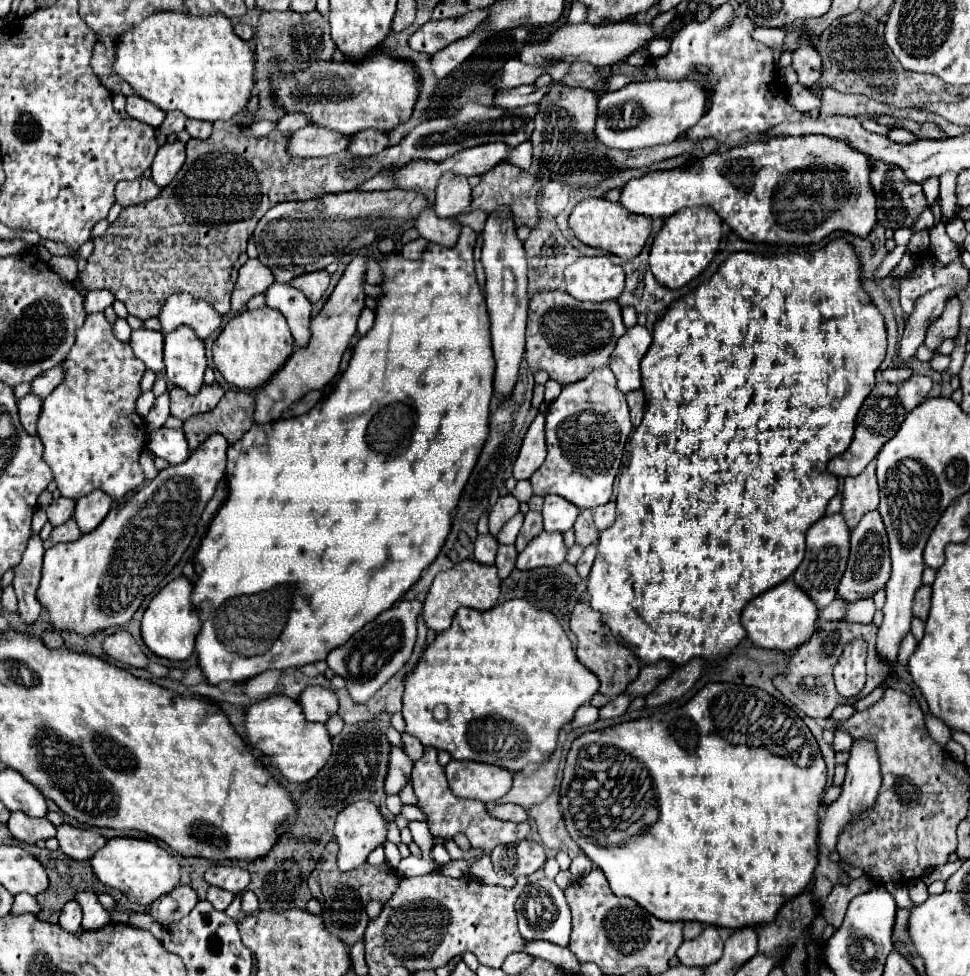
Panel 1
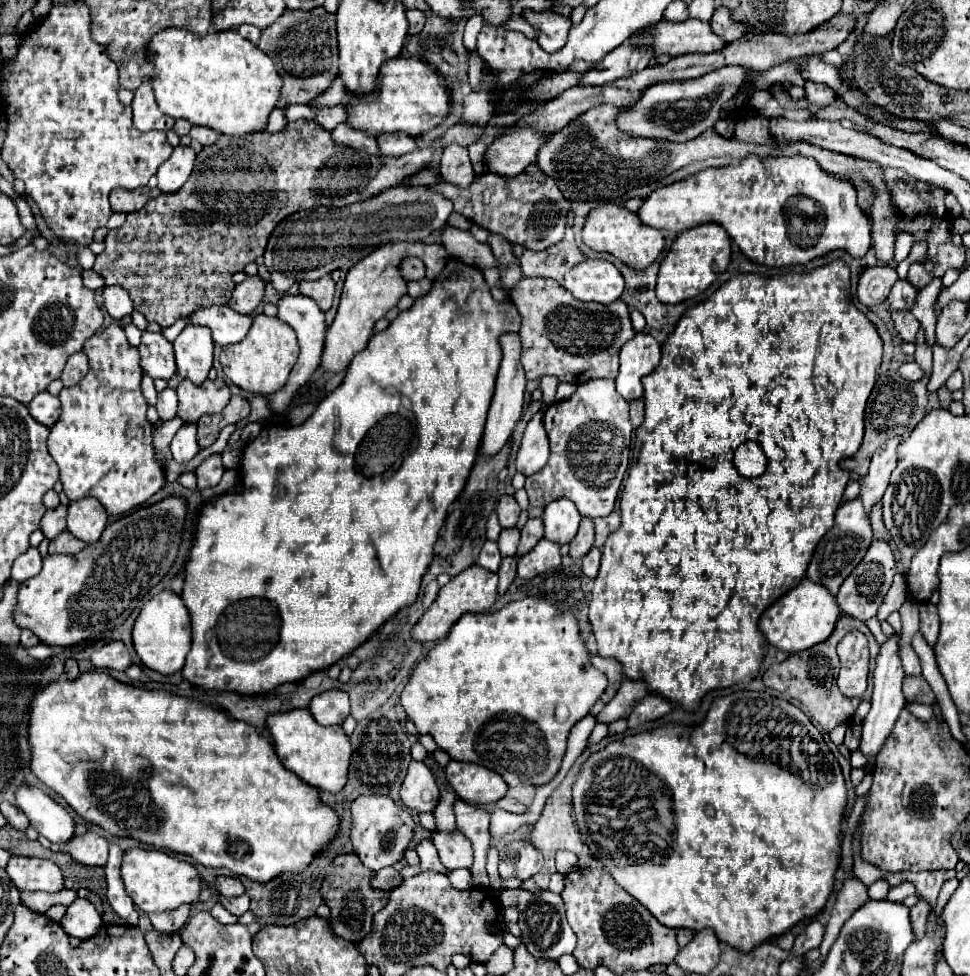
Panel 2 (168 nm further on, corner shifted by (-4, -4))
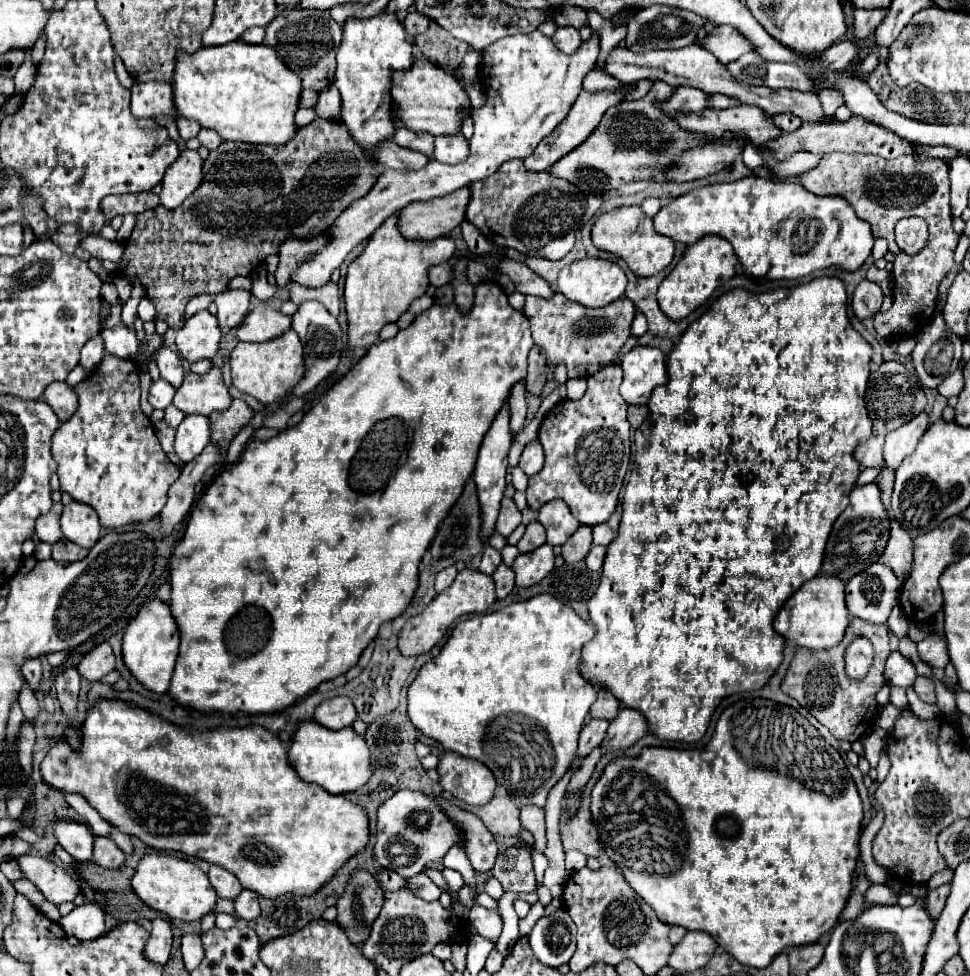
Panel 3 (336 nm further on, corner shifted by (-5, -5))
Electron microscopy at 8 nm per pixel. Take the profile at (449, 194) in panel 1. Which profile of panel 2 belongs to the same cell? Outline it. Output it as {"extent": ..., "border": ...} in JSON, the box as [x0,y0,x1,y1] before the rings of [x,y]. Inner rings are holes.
{"extent":[439,144,473,188],"border":[[[451,144],[441,154],[439,174],[445,176],[445,182],[451,182],[459,188],[467,188],[473,182],[473,168],[465,148]]]}

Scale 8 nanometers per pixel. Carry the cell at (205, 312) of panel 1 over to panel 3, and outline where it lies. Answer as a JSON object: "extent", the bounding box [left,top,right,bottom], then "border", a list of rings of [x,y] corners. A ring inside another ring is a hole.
{"extent":[236,303,292,343],"border":[[[260,303],[246,315],[244,325],[236,329],[236,335],[240,341],[262,343],[280,337],[280,333],[286,333],[286,329],[292,329],[290,317],[280,313],[280,309]]]}

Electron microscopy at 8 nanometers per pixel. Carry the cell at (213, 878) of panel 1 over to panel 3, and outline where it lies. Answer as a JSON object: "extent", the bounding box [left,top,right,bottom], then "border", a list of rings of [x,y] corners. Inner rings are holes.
{"extent":[208,865,242,899],"border":[[[210,865],[210,871],[208,871],[208,879],[212,883],[212,887],[216,889],[218,897],[222,899],[236,899],[238,893],[242,891],[242,885],[240,881],[226,869],[222,869],[220,865]]]}

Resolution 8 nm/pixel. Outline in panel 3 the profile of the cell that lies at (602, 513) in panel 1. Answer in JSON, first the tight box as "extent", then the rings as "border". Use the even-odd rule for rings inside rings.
{"extent":[594,517,620,545],"border":[[[612,517],[610,521],[596,525],[594,527],[594,545],[610,545],[610,541],[614,541],[614,537],[618,535],[618,527],[620,527],[618,517]]]}

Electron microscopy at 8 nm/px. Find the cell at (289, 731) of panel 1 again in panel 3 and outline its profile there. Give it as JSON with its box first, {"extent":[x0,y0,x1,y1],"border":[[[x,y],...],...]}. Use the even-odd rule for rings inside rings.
{"extent":[290,721,374,795],"border":[[[314,721],[298,725],[290,745],[290,761],[296,767],[300,779],[316,783],[332,795],[346,795],[362,789],[370,781],[374,771],[370,749],[362,735],[358,735],[352,727],[328,731]]]}

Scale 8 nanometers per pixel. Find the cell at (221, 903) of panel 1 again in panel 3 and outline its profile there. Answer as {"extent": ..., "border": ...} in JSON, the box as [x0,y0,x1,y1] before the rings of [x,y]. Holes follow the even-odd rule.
{"extent":[234,889,260,921],"border":[[[244,889],[238,899],[234,901],[236,903],[236,915],[244,921],[252,921],[260,915],[260,905],[258,905],[258,895],[254,891],[248,891]]]}

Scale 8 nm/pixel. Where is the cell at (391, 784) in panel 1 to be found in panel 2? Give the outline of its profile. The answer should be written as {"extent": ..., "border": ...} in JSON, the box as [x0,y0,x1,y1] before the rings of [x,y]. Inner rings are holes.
{"extent":[399,760,439,812],"border":[[[411,760],[399,796],[401,796],[401,804],[411,808],[413,812],[433,812],[435,810],[439,802],[439,790],[425,762]]]}

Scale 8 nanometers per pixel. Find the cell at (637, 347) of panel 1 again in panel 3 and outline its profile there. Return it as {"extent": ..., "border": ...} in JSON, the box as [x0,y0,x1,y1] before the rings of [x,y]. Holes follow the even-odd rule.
{"extent":[620,347,668,405],"border":[[[634,347],[628,351],[622,359],[624,367],[624,381],[620,385],[620,395],[628,405],[646,405],[650,399],[650,393],[658,385],[666,385],[668,371],[666,371],[666,355],[656,347]]]}

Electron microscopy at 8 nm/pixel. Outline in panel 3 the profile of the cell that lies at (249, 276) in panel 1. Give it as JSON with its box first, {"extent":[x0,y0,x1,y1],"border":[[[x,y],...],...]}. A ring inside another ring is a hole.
{"extent":[214,291,250,335],"border":[[[222,291],[222,293],[216,293],[214,295],[214,303],[218,305],[218,323],[220,323],[220,329],[222,333],[226,335],[230,329],[238,327],[246,313],[248,313],[248,307],[250,307],[250,293],[248,291]]]}

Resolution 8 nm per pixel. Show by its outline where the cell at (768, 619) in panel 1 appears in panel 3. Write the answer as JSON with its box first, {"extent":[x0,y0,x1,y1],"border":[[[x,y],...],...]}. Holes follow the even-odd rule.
{"extent":[774,575,850,649],"border":[[[816,575],[814,579],[806,581],[780,609],[774,629],[788,641],[796,641],[798,647],[806,649],[830,649],[834,645],[840,645],[846,627],[850,625],[850,613],[846,609],[844,601],[844,581],[838,581],[838,577],[826,577]]]}

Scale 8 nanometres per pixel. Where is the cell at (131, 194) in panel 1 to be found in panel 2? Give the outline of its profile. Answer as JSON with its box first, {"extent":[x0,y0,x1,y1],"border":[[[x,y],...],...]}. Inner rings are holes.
{"extent":[109,188,159,212],"border":[[[117,188],[111,192],[109,200],[111,200],[111,208],[113,212],[135,212],[141,210],[151,198],[155,198],[159,194],[159,190],[151,190],[151,188],[135,188],[135,190],[125,190],[125,188]]]}

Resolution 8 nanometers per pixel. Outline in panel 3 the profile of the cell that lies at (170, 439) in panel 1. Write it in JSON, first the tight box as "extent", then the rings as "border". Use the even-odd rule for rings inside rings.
{"extent":[176,415,210,461],"border":[[[186,415],[176,429],[176,453],[182,461],[192,461],[210,443],[210,419],[204,415]]]}

